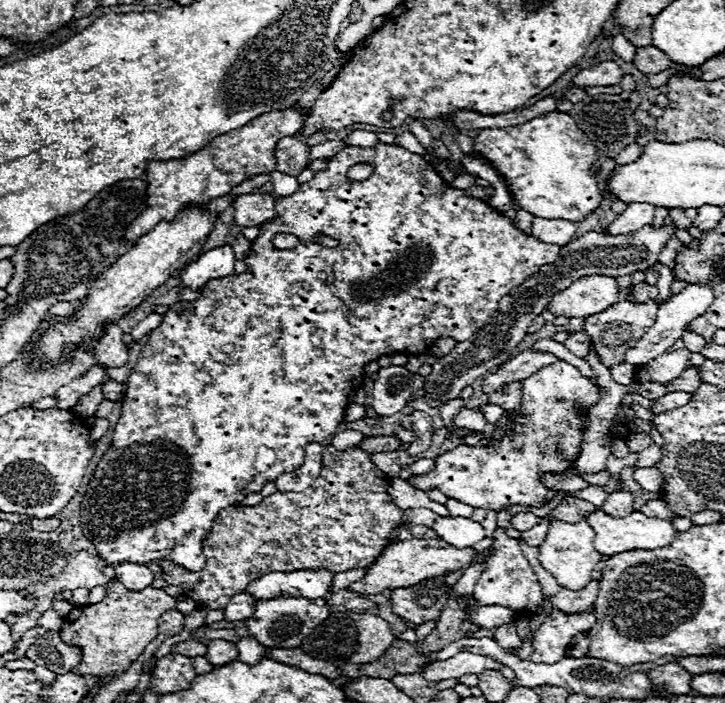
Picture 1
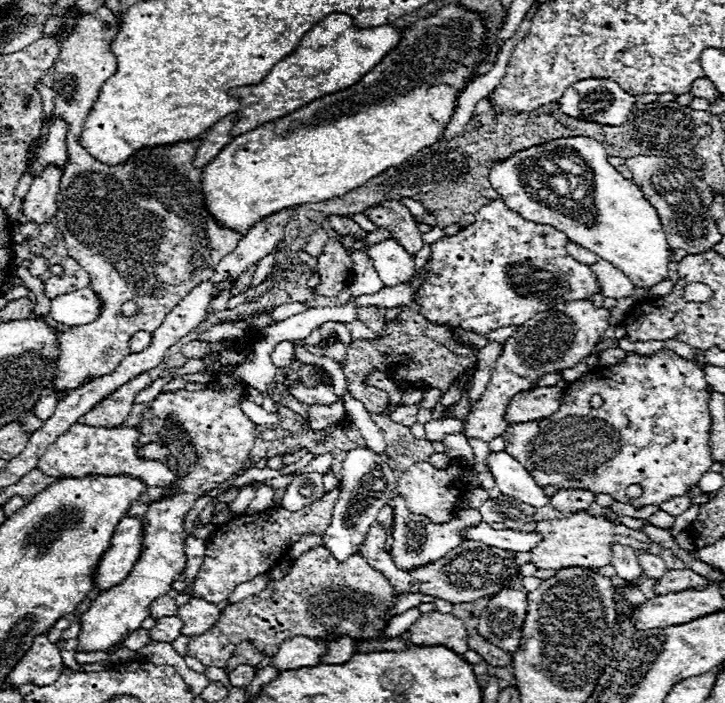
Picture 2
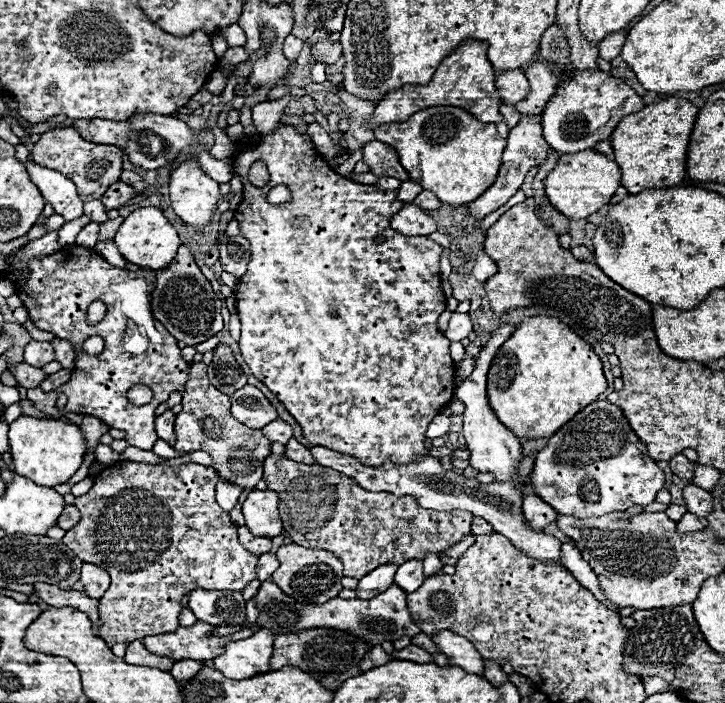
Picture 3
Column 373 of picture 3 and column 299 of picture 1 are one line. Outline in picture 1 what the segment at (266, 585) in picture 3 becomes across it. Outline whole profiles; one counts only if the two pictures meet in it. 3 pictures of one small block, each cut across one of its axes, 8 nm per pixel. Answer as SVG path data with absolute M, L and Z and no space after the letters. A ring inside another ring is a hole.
M274 598L274 600L258 600L254 616L246 620L246 628L250 636L254 636L266 648L296 648L302 640L318 626L322 620L330 616L328 604L324 598L308 600L308 598Z

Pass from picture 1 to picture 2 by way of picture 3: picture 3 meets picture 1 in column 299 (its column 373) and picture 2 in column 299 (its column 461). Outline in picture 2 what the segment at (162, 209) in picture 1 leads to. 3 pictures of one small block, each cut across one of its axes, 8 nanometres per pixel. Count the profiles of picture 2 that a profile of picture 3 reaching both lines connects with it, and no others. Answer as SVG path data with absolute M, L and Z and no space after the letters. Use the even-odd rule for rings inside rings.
M330 14L322 24L312 28L302 44L278 62L270 74L256 86L230 88L230 96L240 102L238 118L230 136L246 134L252 128L258 128L266 122L282 118L312 100L318 100L324 94L338 92L356 84L368 70L372 70L400 40L400 30L392 26L378 26L368 30L358 30L352 24L352 18L346 14Z

